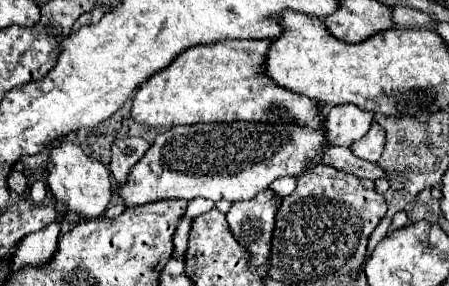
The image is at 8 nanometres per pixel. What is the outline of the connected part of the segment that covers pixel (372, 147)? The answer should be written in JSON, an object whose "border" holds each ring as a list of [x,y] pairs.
{"border":[[[374,120],[372,126],[370,126],[370,130],[368,130],[368,134],[352,146],[352,152],[354,152],[356,156],[368,160],[368,162],[376,162],[376,160],[380,158],[380,154],[382,154],[382,146],[386,144],[384,140],[386,140],[386,132],[384,132],[382,126]]]}

